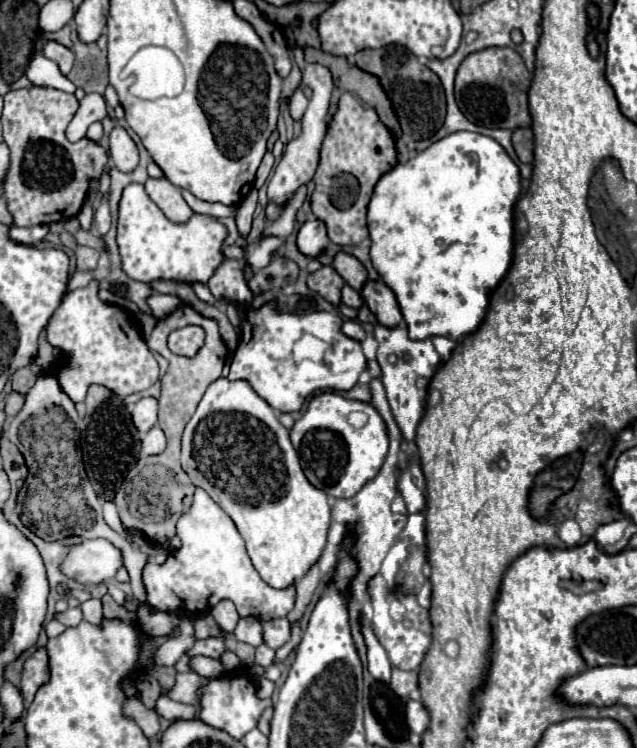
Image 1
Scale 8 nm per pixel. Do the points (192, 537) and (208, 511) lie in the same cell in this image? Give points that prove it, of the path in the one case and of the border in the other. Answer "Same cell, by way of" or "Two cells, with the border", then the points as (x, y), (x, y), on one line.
Same cell, by way of (200, 525)

